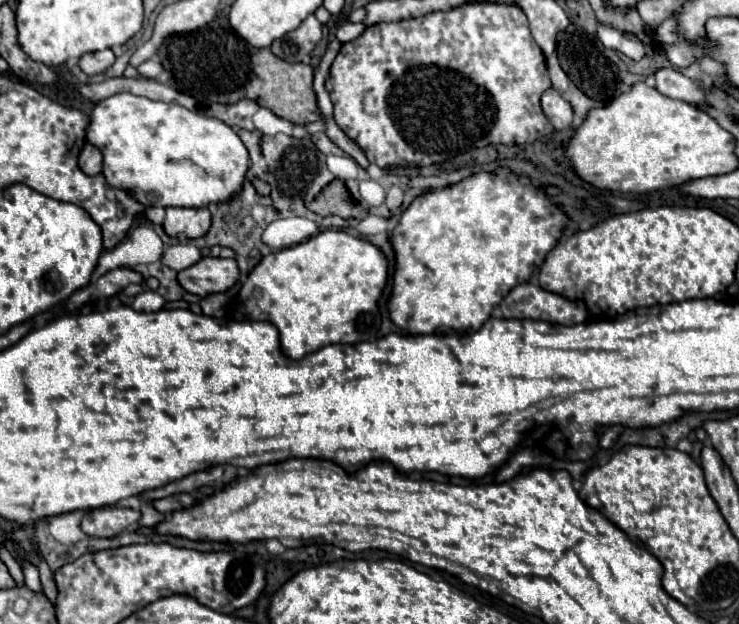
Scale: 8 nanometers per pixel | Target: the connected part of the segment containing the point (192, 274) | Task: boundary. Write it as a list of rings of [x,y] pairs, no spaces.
[[[203,258],[179,272],[179,284],[197,296],[225,292],[239,280],[239,266],[233,258]]]

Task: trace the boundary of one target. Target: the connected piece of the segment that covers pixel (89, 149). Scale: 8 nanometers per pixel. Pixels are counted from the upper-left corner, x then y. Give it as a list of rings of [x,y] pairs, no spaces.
[[[85,144],[79,156],[79,166],[85,174],[99,174],[103,170],[103,154],[93,144]]]

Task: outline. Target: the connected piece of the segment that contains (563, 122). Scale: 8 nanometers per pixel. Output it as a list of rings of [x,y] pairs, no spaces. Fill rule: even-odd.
[[[549,88],[543,92],[541,108],[543,108],[543,114],[549,118],[549,122],[555,126],[555,130],[565,130],[571,126],[573,108],[567,100],[563,100],[563,96],[557,90]]]

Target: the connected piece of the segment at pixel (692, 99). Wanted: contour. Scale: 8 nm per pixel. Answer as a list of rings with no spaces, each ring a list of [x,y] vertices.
[[[663,68],[655,72],[655,88],[675,100],[683,100],[693,106],[703,106],[705,104],[705,90],[695,84],[693,80],[685,78],[681,72],[675,68]]]

